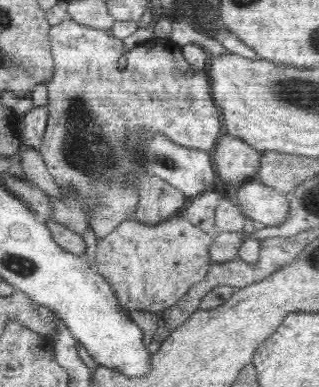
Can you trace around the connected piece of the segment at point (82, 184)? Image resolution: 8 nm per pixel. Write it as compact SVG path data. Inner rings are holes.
M73 19L52 26L49 38L55 73L52 82L47 84L48 119L40 153L58 187L74 186L72 190L84 204L82 209L88 214L90 228L97 239L102 239L137 210L139 191L133 189L135 183L129 172L150 173L141 167L141 163L137 165L137 155L126 144L129 130L142 128L149 133L161 133L179 147L210 153L224 134L222 114L211 96L208 68L196 72L171 39L154 37L127 50L125 44L109 32L85 27ZM121 56L125 56L123 66L119 64Z

